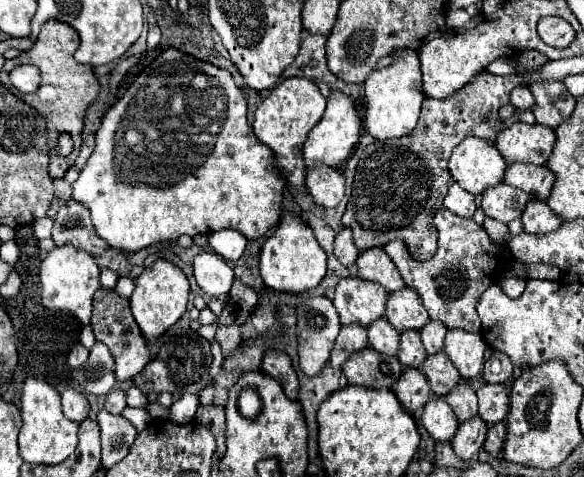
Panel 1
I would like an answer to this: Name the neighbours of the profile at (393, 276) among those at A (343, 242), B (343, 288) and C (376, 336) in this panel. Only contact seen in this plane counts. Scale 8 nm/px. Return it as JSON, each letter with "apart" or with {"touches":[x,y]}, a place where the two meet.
{"A":{"touches":[357,260]},"B":{"touches":[372,281]},"C":"apart"}

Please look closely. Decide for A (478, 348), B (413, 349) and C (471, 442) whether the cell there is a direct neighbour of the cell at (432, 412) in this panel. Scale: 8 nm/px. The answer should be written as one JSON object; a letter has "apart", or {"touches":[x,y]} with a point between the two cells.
{"A":"apart","B":"apart","C":{"touches":[455,432]}}

